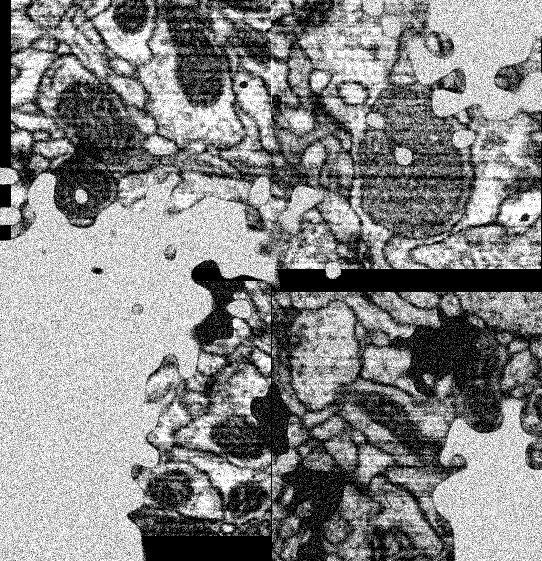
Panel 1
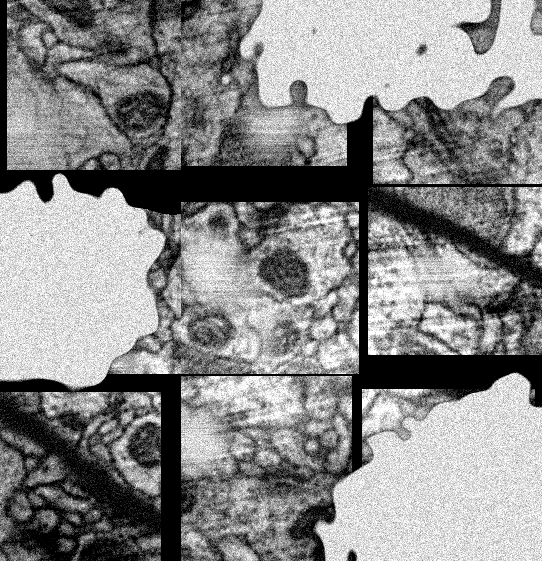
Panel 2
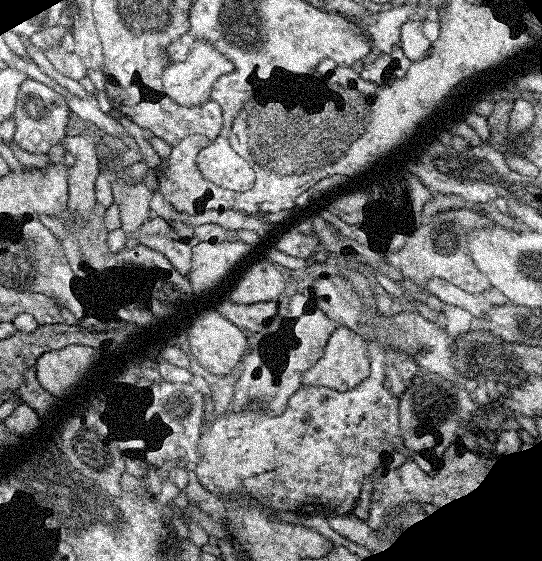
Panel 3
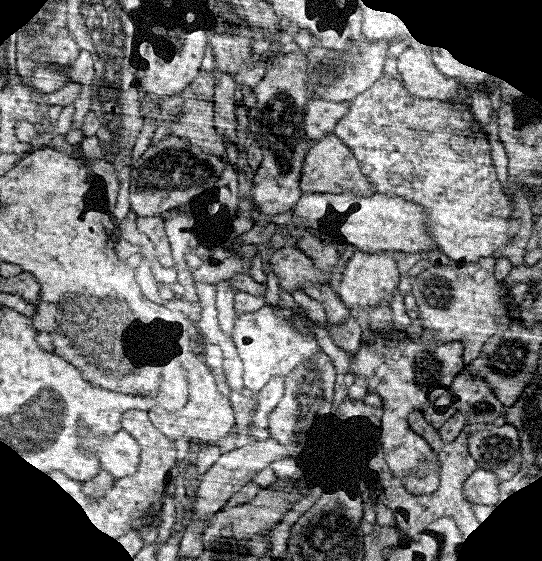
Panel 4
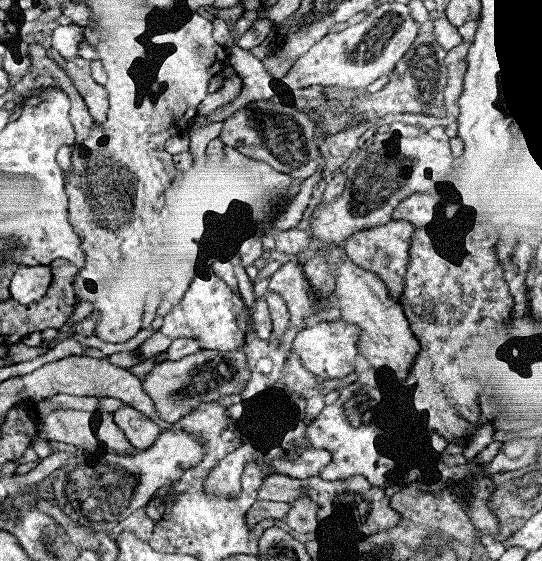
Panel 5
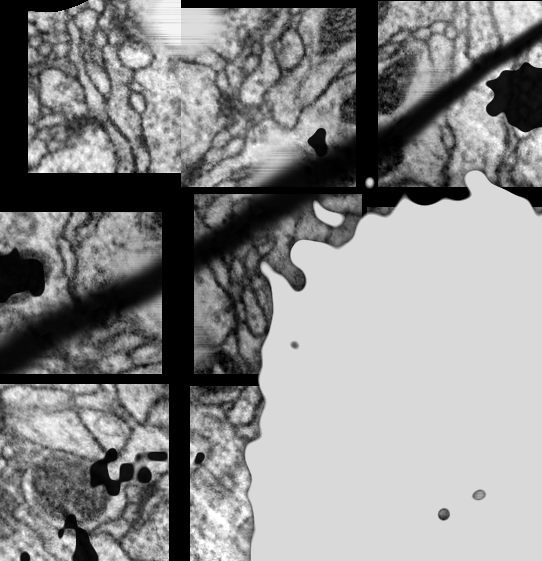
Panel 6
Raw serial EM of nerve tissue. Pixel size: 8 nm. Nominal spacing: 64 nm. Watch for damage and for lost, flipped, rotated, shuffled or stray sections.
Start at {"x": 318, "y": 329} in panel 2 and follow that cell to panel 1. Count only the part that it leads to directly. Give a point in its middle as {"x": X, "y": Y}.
{"x": 290, "y": 525}

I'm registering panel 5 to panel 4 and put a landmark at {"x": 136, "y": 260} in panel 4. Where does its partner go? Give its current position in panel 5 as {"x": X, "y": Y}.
{"x": 183, "y": 162}

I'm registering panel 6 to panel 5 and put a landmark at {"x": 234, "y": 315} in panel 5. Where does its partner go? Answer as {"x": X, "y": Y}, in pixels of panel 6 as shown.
{"x": 225, "y": 309}

